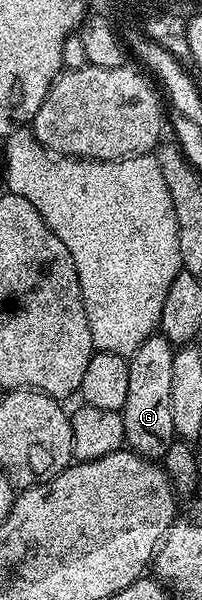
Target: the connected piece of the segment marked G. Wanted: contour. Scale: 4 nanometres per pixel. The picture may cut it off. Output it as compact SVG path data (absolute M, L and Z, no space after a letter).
M155 335L144 339L128 360L128 399L121 409L126 445L141 457L161 459L176 439L172 427L172 359L176 352L167 337Z

